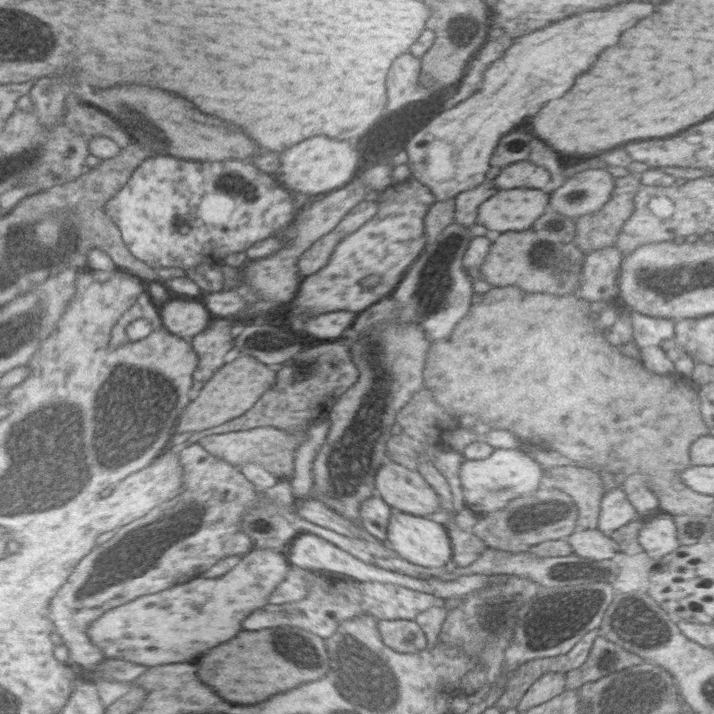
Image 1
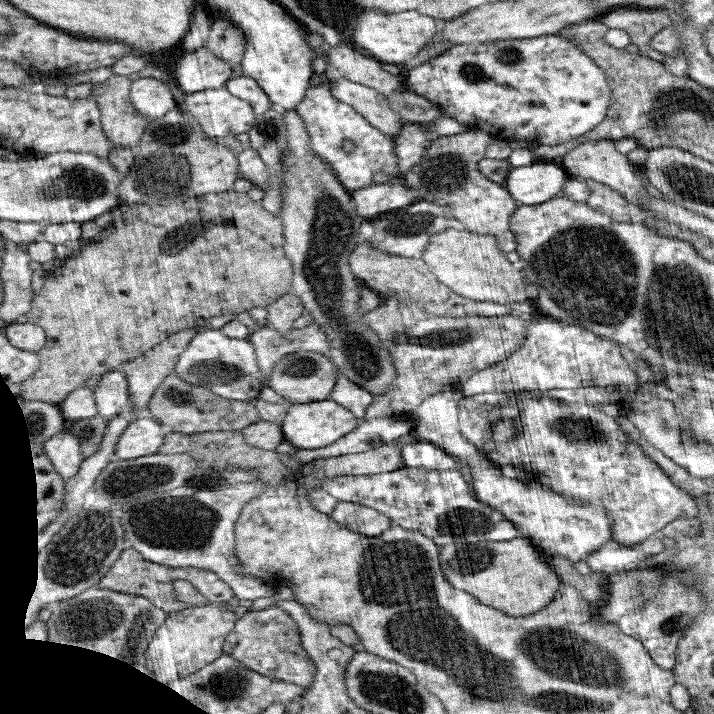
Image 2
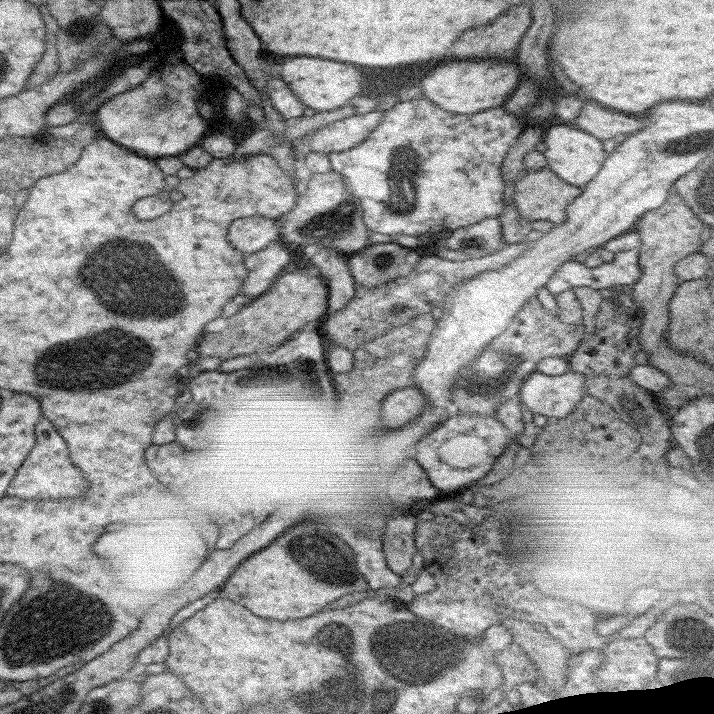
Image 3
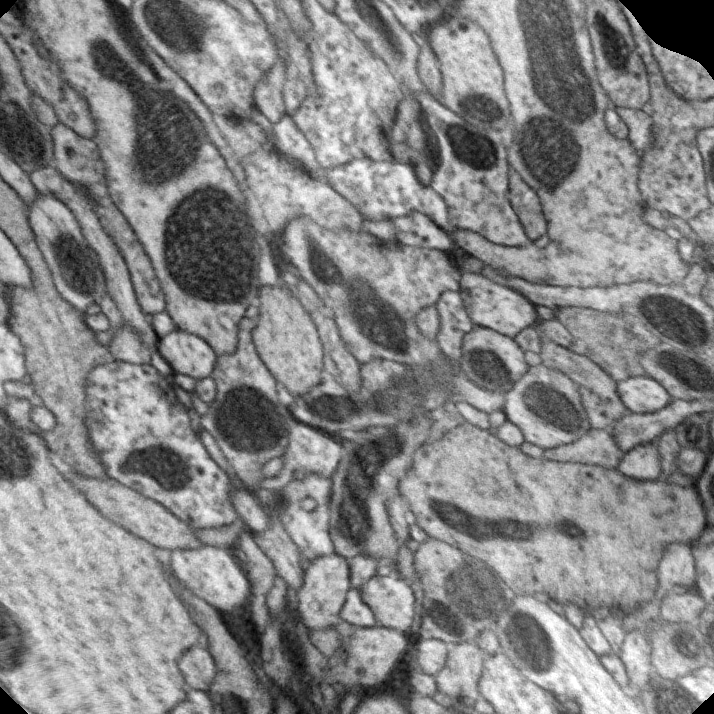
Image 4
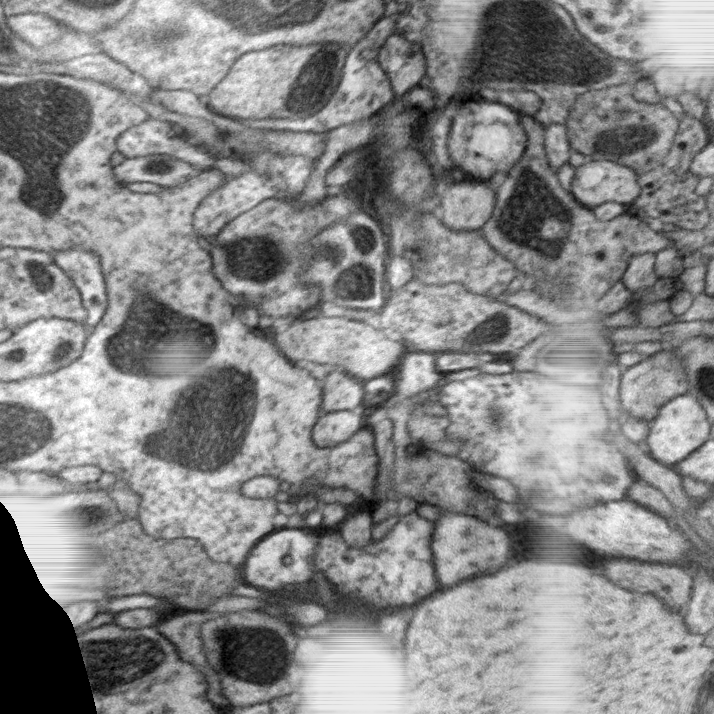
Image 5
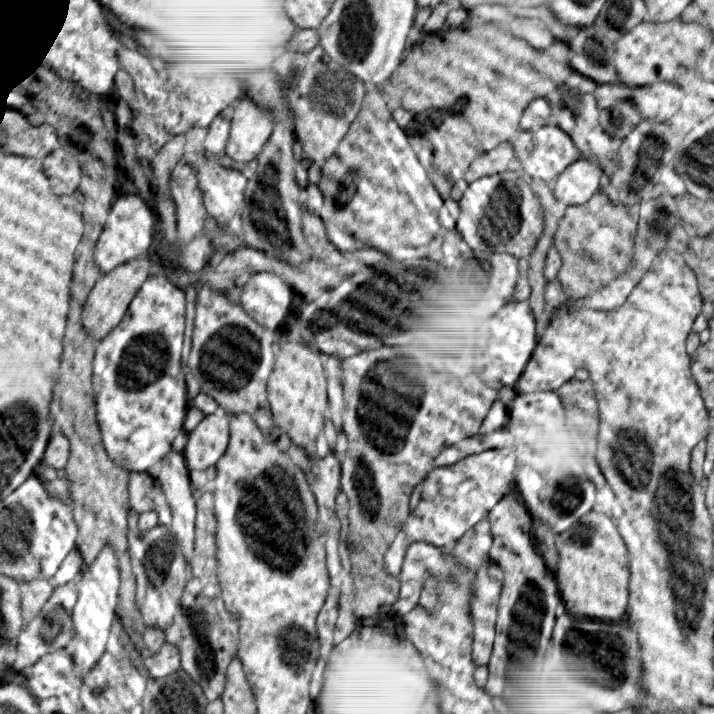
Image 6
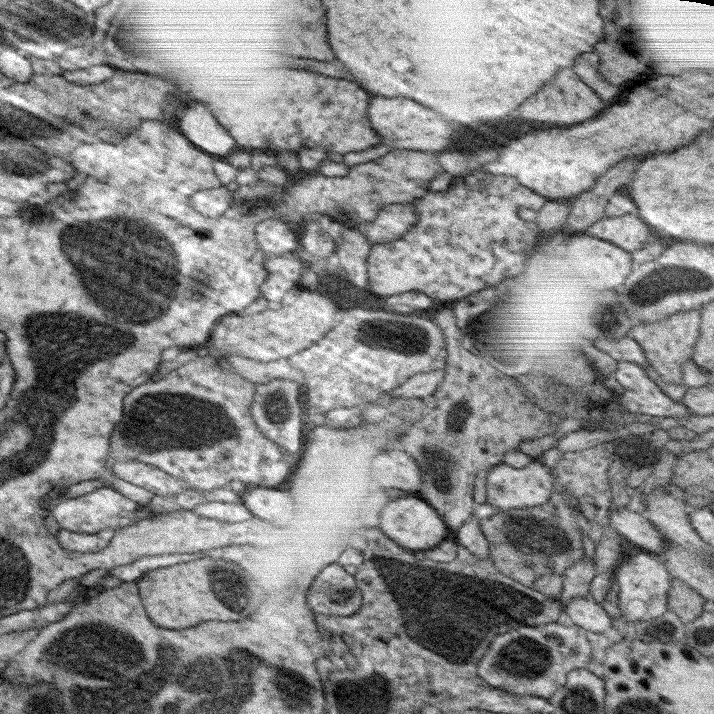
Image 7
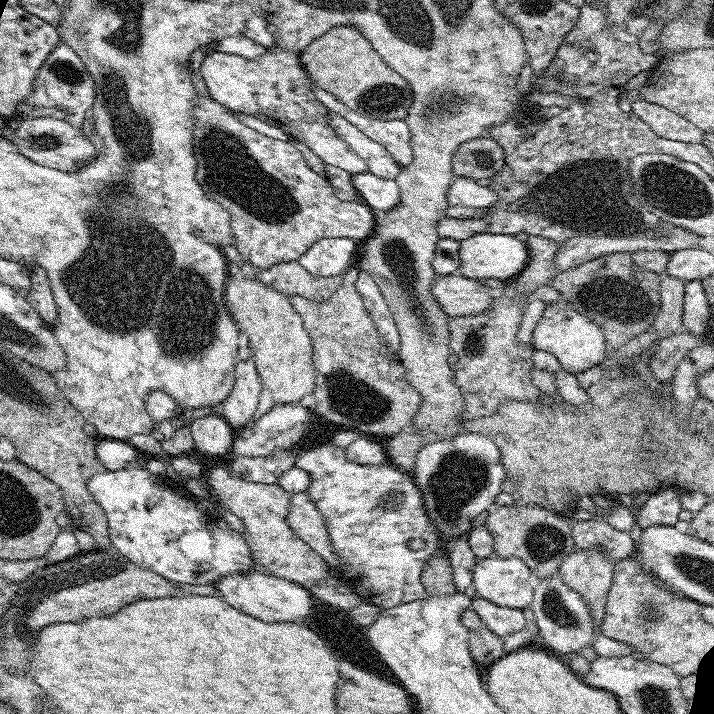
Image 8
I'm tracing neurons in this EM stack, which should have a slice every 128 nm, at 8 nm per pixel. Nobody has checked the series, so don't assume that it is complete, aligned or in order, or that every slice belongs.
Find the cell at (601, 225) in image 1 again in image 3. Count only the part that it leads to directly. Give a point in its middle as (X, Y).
(669, 233)

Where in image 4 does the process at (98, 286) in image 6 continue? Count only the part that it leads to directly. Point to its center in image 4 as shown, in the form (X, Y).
(137, 513)

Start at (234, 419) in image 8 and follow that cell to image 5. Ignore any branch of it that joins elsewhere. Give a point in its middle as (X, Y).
(340, 394)

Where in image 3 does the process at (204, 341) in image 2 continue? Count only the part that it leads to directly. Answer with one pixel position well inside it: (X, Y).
(552, 397)

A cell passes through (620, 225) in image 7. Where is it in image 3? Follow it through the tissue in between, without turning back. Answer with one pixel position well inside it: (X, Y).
(592, 120)

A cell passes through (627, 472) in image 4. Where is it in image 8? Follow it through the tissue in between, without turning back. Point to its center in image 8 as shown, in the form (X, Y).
(694, 315)

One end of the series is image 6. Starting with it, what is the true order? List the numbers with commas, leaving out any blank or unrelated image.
6, 4, 2, 1, 8, 7, 5, 3

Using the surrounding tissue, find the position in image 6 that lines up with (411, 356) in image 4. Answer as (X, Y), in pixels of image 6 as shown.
(409, 333)

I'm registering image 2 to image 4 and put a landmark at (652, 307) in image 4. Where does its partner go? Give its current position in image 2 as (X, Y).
(202, 519)

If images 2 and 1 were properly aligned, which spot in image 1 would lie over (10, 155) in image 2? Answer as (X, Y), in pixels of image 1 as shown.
(713, 236)

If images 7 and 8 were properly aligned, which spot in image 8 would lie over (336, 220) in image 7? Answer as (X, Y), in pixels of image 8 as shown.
(247, 480)

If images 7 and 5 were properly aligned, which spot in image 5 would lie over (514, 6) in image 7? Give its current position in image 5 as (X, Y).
(609, 688)

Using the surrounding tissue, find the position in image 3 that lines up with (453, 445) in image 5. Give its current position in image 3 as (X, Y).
(350, 165)

